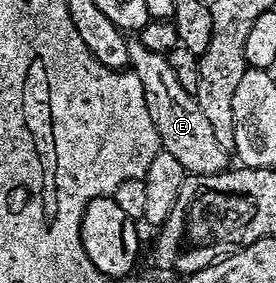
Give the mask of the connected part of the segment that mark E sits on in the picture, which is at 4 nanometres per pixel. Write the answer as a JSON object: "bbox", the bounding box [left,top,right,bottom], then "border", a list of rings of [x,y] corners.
{"bbox":[127,36,230,175],"border":[[[132,36],[127,42],[127,58],[129,69],[142,83],[147,112],[158,132],[161,149],[178,160],[185,173],[209,175],[210,172],[227,169],[230,164],[229,153],[215,139],[210,123],[203,115],[202,108],[198,107],[195,95],[186,92],[175,79],[167,55],[151,51],[142,44],[139,37]]]}

